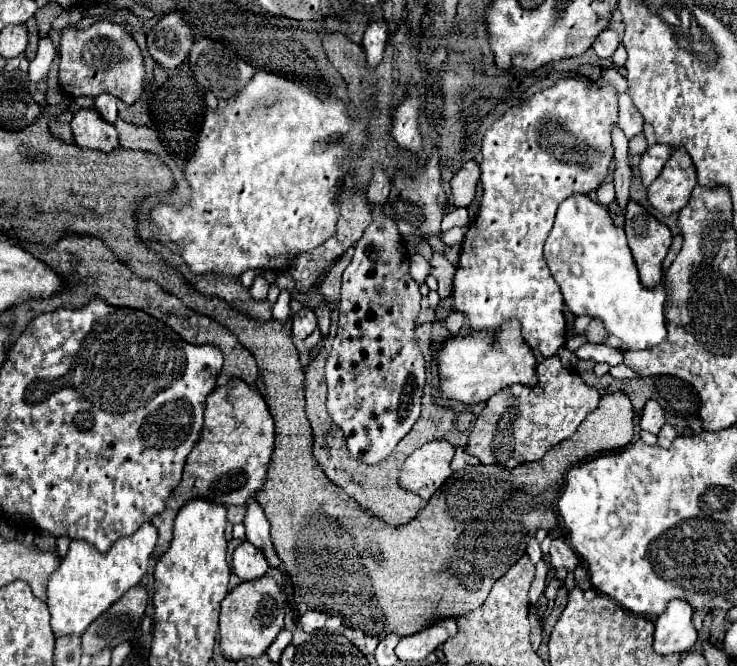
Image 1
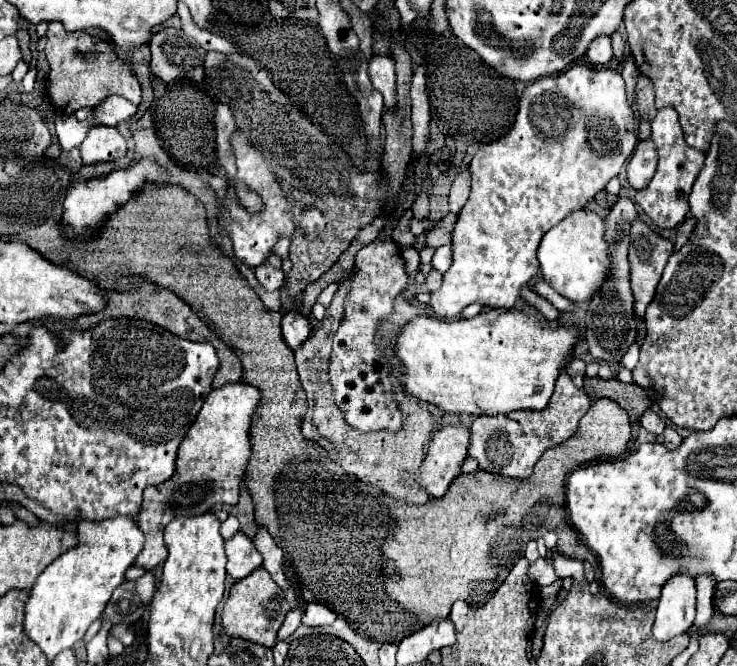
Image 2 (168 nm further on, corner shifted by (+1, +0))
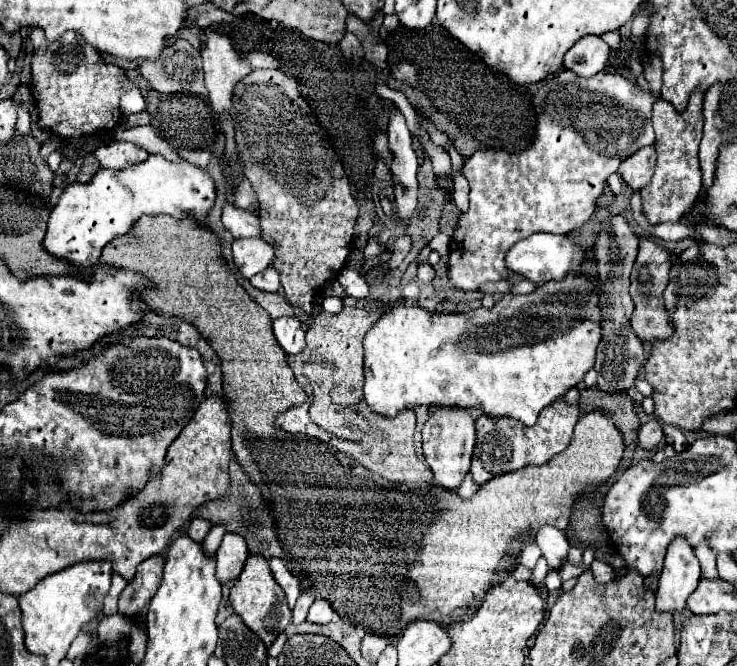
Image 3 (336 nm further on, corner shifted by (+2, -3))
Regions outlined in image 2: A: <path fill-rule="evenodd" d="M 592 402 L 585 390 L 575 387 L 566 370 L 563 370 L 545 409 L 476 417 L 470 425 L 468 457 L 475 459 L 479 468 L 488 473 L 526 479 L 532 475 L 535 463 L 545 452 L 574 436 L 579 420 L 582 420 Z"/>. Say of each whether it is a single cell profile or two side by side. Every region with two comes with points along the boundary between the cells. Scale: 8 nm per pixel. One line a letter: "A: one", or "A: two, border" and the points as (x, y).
A: one

